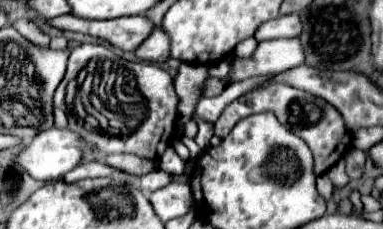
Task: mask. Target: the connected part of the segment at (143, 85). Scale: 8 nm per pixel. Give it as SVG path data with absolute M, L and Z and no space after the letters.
M83 43L71 51L67 73L55 91L55 107L63 109L69 117L69 129L83 135L83 139L95 145L93 153L87 153L85 161L95 161L109 153L133 153L157 161L163 151L171 145L177 121L177 103L179 97L173 87L173 77L155 63L143 61L125 61L117 57L109 47Z

